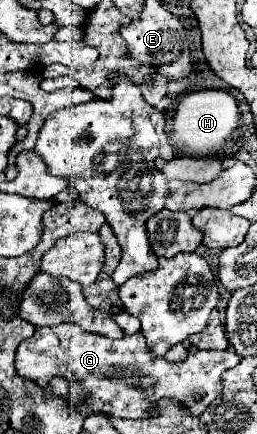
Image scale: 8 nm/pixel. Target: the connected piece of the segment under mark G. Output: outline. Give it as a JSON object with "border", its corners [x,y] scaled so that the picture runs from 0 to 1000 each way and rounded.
{"border":[[[280,742],[140,756],[132,774],[93,783],[62,811],[70,862],[148,880],[171,908],[202,912],[179,894],[202,866],[257,866],[288,880],[319,880],[342,899],[335,935],[280,935],[304,954],[350,959],[405,949],[467,963],[591,959],[599,926],[623,917],[685,917],[693,926],[724,931],[747,959],[770,959],[856,912],[864,862],[918,843],[918,834],[934,834],[934,820],[903,806],[786,806],[739,816],[716,834],[661,839],[638,825],[584,816],[553,770],[428,783],[327,765]]]}

